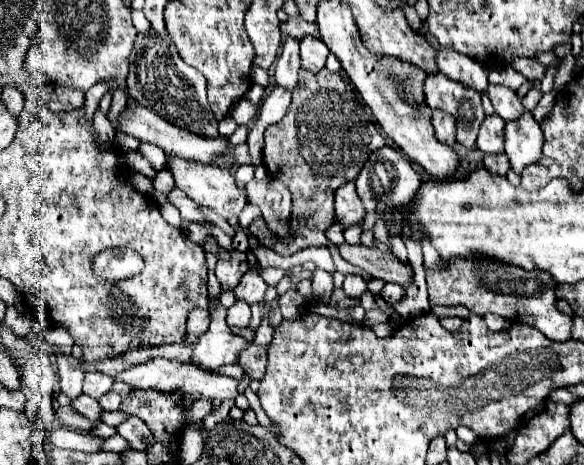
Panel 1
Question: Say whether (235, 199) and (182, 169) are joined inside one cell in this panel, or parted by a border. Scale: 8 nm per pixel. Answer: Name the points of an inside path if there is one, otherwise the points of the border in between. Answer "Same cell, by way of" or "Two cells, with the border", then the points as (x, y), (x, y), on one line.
Same cell, by way of (215, 193)

